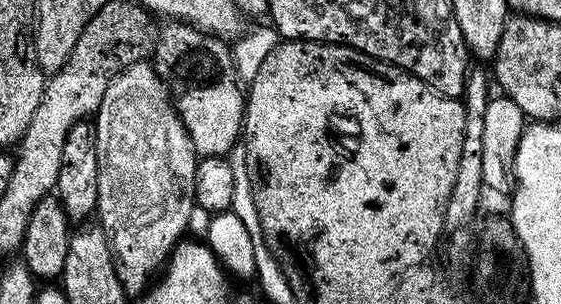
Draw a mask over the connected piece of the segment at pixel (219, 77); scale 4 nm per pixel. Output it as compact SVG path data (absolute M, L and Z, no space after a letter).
M223 39L217 44L208 44L206 51L196 58L202 62L194 72L182 72L184 86L174 86L170 89L174 97L176 112L181 118L189 138L195 148L197 157L227 157L237 147L242 136L242 121L244 118L245 89L240 88L236 81L238 69L234 59L233 49Z

